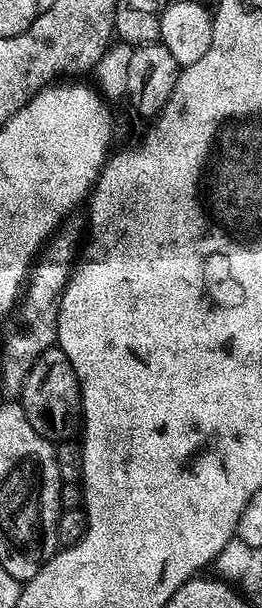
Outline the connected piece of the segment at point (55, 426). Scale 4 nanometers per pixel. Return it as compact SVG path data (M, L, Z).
M57 345L50 347L34 362L28 373L26 383L20 392L20 402L24 413L28 413L28 421L32 421L32 429L36 433L50 437L53 431L62 435L58 437L74 437L79 434L82 425L82 394L76 373L72 369L72 361L64 357Z

